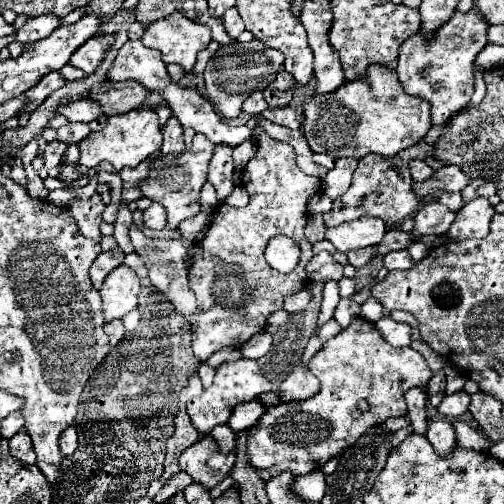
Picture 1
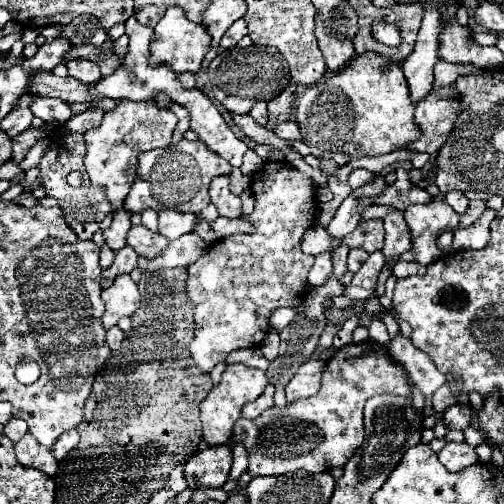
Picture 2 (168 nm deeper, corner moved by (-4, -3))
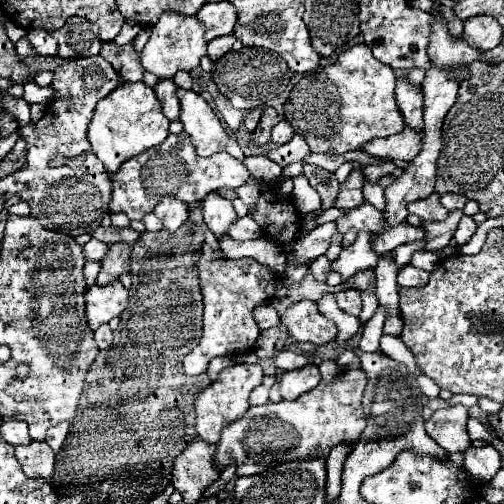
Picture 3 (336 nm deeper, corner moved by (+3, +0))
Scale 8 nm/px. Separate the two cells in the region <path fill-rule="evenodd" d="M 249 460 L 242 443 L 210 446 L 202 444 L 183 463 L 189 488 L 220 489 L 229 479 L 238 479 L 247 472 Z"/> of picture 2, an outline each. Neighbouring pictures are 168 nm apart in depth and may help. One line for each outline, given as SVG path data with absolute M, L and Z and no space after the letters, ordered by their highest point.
M232 443L233 452L232 465L229 473L229 479L238 479L243 472L247 472L249 460L246 453L246 447L242 443Z
M202 444L183 463L184 477L189 488L220 489L227 480L232 465L231 444L210 446Z

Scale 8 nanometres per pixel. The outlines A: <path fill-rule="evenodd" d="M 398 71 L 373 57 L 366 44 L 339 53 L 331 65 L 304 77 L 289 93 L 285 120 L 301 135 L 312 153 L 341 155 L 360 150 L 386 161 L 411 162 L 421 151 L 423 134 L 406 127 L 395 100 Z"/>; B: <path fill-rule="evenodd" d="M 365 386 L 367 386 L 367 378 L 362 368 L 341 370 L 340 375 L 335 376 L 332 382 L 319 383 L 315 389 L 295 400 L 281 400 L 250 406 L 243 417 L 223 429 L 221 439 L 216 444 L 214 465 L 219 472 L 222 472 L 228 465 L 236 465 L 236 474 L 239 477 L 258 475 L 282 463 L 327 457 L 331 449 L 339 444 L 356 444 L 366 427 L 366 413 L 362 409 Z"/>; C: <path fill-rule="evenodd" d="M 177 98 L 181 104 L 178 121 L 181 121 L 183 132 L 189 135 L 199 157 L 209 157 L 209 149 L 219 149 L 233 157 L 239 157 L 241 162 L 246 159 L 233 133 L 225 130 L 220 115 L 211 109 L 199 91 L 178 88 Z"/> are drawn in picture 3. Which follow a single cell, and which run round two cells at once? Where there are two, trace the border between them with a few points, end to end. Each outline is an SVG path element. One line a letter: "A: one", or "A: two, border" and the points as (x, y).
A: two, border (405, 125), (399, 132), (368, 140), (360, 149)
B: one
C: one

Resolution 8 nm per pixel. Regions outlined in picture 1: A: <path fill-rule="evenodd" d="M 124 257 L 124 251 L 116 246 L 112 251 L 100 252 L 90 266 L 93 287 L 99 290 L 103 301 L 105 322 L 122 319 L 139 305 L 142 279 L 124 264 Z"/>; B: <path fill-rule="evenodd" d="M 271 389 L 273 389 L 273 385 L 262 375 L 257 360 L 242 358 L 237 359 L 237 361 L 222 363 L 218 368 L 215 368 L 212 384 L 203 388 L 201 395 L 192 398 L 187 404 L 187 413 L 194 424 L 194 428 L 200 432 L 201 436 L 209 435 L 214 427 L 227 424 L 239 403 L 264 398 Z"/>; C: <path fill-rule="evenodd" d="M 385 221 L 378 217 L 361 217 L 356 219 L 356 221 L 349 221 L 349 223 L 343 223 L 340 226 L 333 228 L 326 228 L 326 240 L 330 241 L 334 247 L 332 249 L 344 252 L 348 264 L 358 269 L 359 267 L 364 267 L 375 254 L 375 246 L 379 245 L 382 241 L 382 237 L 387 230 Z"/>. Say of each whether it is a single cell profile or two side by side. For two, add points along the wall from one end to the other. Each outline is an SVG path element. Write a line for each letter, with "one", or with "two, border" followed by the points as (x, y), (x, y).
A: two, border (123, 264), (118, 264), (103, 279), (99, 289)
B: one
C: two, border (374, 246), (367, 245), (357, 249), (350, 249), (345, 254)

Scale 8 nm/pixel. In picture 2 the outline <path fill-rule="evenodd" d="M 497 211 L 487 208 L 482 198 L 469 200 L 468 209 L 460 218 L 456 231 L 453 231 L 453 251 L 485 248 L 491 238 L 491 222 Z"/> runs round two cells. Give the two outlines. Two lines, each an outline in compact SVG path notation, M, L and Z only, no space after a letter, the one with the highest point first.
M479 198L478 200L469 200L468 209L460 218L457 229L468 227L470 224L473 224L474 220L477 220L477 217L482 215L485 208L487 208L487 204L484 199Z
M485 208L482 215L477 217L473 224L453 231L454 239L451 250L460 252L485 248L491 238L491 222L494 217L497 217L497 211Z

